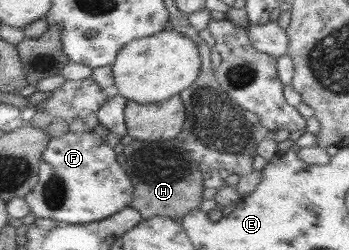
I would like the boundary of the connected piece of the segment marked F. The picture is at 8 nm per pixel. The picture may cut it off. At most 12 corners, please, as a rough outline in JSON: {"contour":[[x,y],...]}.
{"contour":[[94,130],[51,139],[33,215],[91,224],[128,208],[134,185]]}

